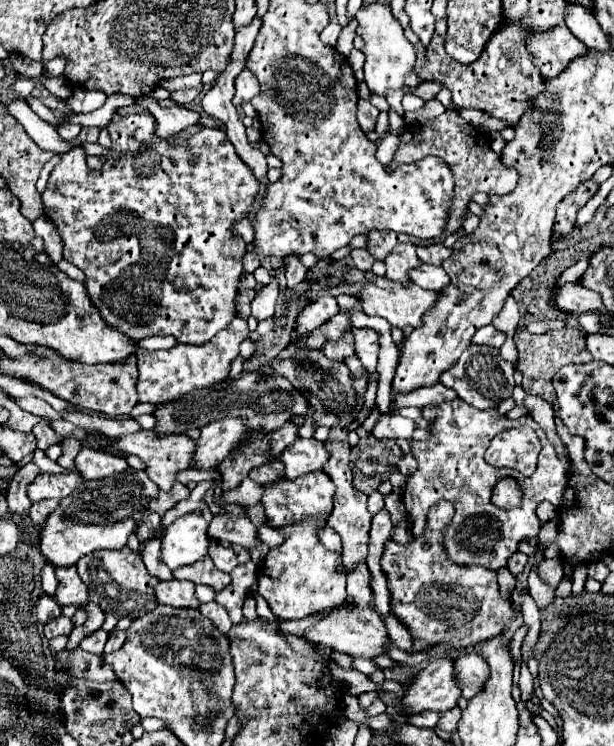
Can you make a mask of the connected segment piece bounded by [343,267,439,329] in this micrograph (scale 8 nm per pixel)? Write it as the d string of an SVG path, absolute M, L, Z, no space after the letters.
M351 267L345 275L343 275L343 283L347 285L353 285L353 283L365 283L363 289L357 293L357 299L361 303L361 309L363 313L367 315L379 315L383 319L389 321L389 325L395 325L395 327L419 327L419 321L421 321L421 315L433 305L433 301L437 301L437 291L425 291L425 289L419 289L415 283L395 283L395 281L389 281L387 277L377 277L373 271L359 271L357 267Z

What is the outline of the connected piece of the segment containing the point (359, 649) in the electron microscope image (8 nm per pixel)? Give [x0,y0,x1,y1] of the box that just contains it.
[303,599,391,659]

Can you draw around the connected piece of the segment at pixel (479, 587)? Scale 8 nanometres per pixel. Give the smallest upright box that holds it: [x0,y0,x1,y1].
[381,501,517,653]

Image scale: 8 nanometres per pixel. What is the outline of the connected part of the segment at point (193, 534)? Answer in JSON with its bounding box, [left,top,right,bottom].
[161,513,207,569]

